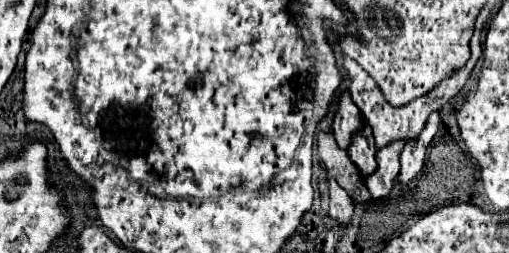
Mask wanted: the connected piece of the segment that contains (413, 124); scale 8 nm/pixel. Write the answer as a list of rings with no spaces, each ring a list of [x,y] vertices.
[[[478,19],[476,23],[476,31],[474,31],[474,37],[470,41],[470,47],[472,47],[472,57],[468,59],[466,67],[462,67],[462,71],[454,71],[454,75],[446,77],[442,83],[438,83],[438,87],[434,87],[434,91],[428,91],[426,95],[418,97],[416,101],[410,101],[406,107],[390,107],[390,103],[386,103],[384,95],[382,95],[382,89],[374,83],[374,79],[370,79],[370,75],[366,75],[366,71],[354,63],[354,59],[350,57],[342,57],[342,67],[346,69],[348,77],[350,77],[350,95],[352,95],[352,101],[358,105],[358,109],[362,111],[362,115],[366,117],[366,121],[370,123],[372,131],[374,131],[374,137],[376,137],[376,147],[384,147],[386,143],[394,141],[394,139],[410,139],[414,135],[418,135],[428,119],[428,115],[436,109],[442,109],[444,103],[448,103],[448,99],[452,99],[454,95],[460,93],[460,89],[464,87],[470,71],[474,69],[478,57],[482,55],[482,47],[480,47],[480,35],[482,35],[482,25],[484,25],[484,19]]]

